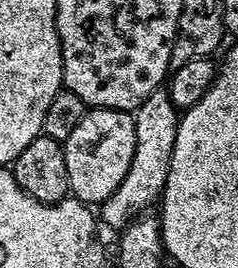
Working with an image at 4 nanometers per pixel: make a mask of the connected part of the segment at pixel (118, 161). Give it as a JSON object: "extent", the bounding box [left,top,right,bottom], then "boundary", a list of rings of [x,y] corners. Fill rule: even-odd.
{"extent":[62,108,136,206],"boundary":[[[91,108],[85,118],[77,122],[73,134],[62,141],[70,195],[88,206],[102,205],[109,194],[121,186],[121,178],[129,174],[129,162],[133,162],[136,142],[135,118],[132,113],[112,108]]]}

